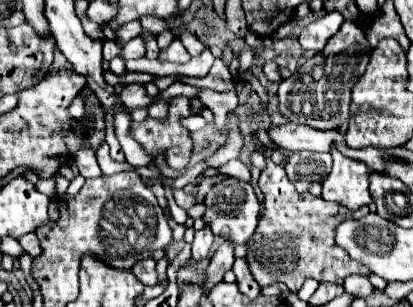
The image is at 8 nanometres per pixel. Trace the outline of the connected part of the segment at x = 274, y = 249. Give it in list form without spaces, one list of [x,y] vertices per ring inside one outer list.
[[[269,156],[265,158],[267,166],[261,170],[257,186],[265,194],[265,214],[259,220],[259,226],[253,238],[247,242],[247,260],[253,272],[253,278],[259,286],[267,286],[273,282],[285,282],[289,290],[299,290],[305,278],[315,278],[317,282],[333,282],[343,284],[343,280],[351,274],[371,274],[367,266],[353,262],[345,250],[341,250],[333,242],[333,230],[337,222],[345,218],[361,218],[369,212],[367,206],[359,210],[349,210],[343,204],[327,202],[323,198],[315,198],[313,194],[297,194],[293,182],[289,182],[285,170],[277,166]]]

